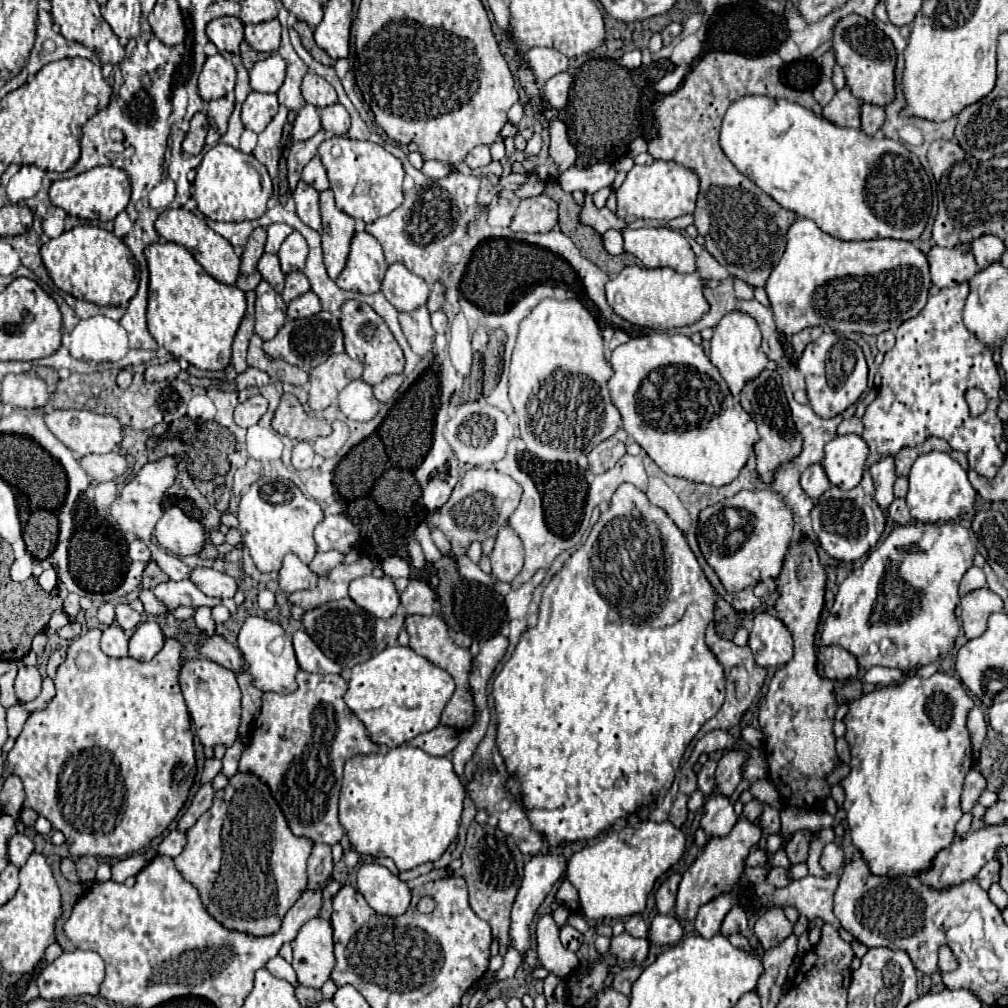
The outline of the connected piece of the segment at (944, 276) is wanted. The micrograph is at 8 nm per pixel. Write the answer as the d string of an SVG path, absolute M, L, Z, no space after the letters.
M960 243L956 247L934 245L928 253L932 285L936 287L956 287L968 281L976 271L976 259L970 251L970 243Z

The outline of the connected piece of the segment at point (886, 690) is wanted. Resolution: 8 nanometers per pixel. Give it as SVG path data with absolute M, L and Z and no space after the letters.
M940 671L928 679L913 676L900 681L900 683L894 683L894 685L878 687L872 693L862 695L860 699L850 703L850 711L844 717L844 725L846 725L844 737L848 741L852 759L850 759L850 773L848 773L848 777L844 777L840 781L840 785L842 785L844 795L846 795L844 811L848 815L848 827L852 833L852 841L862 851L864 859L870 863L870 871L874 871L874 875L918 875L920 871L930 867L930 859L934 859L934 855L938 851L946 849L954 841L954 827L962 817L962 809L960 809L962 783L964 783L964 775L972 767L972 743L970 743L968 727L966 727L966 717L968 717L972 707L974 707L974 699L966 691L966 687L960 683L960 679Z

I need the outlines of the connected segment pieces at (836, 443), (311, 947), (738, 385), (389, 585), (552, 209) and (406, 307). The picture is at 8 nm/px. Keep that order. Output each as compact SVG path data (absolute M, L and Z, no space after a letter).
M838 435L826 445L824 471L832 485L852 489L862 481L868 445L858 435Z
M310 919L292 941L294 961L298 981L304 987L320 989L330 977L334 967L334 945L332 945L332 927L330 921Z
M732 311L724 315L722 321L714 327L710 361L720 369L720 375L734 397L738 397L746 381L758 377L760 371L764 371L768 365L766 355L760 351L760 341L762 341L762 333L758 323L748 313L742 313L742 311Z
M374 575L352 581L350 599L358 607L362 607L364 611L370 611L374 617L380 617L380 619L390 619L400 605L392 579L390 577L376 579Z
M528 197L520 199L520 205L514 213L512 219L512 229L514 231L524 231L524 233L548 233L558 225L558 205L546 197Z
M394 263L386 271L386 277L382 281L382 293L396 307L396 311L408 313L426 305L430 289L424 279L410 273L404 265Z

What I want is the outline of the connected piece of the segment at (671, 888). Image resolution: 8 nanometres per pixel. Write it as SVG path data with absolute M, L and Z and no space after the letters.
M670 875L656 891L656 907L658 913L668 915L674 911L676 905L676 891L678 891L678 883L680 883L680 875Z

